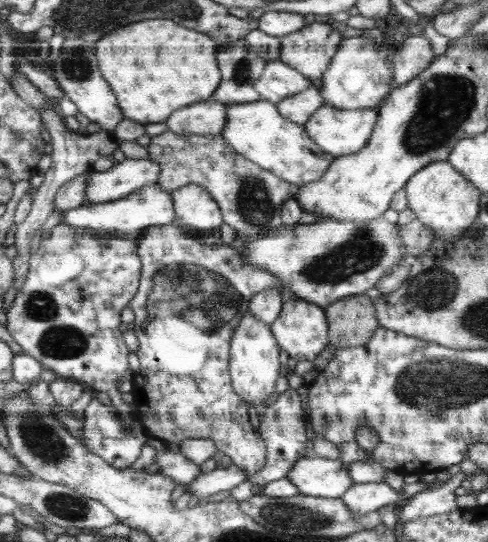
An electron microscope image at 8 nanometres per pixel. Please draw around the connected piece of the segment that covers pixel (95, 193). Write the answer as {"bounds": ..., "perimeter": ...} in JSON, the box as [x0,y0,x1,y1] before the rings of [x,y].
{"bounds":[85,158,161,204],"perimeter":[[[127,158],[104,172],[91,170],[85,199],[91,204],[119,200],[141,187],[159,181],[161,166],[156,161]]]}

